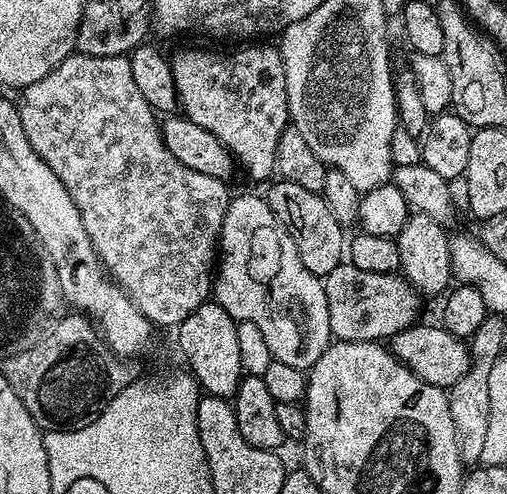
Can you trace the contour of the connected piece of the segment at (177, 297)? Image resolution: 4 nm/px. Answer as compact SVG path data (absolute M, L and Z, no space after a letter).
M70 53L63 58L60 65L49 70L36 84L25 87L21 91L22 99L17 99L18 115L20 124L32 144L32 148L40 156L40 160L51 169L51 172L58 178L63 188L72 188L78 196L75 202L80 202L80 209L84 210L84 221L88 222L88 240L92 248L98 253L98 258L109 277L113 279L138 306L138 310L146 317L147 323L155 327L166 326L165 328L177 328L192 311L207 301L212 290L212 258L210 253L217 251L220 246L220 235L224 224L224 212L230 203L231 191L226 191L227 183L216 176L204 176L204 172L196 172L188 168L166 145L162 137L159 119L156 112L144 100L144 92L136 86L136 79L132 76L132 64L125 54L113 54L112 56L92 56L91 54Z

